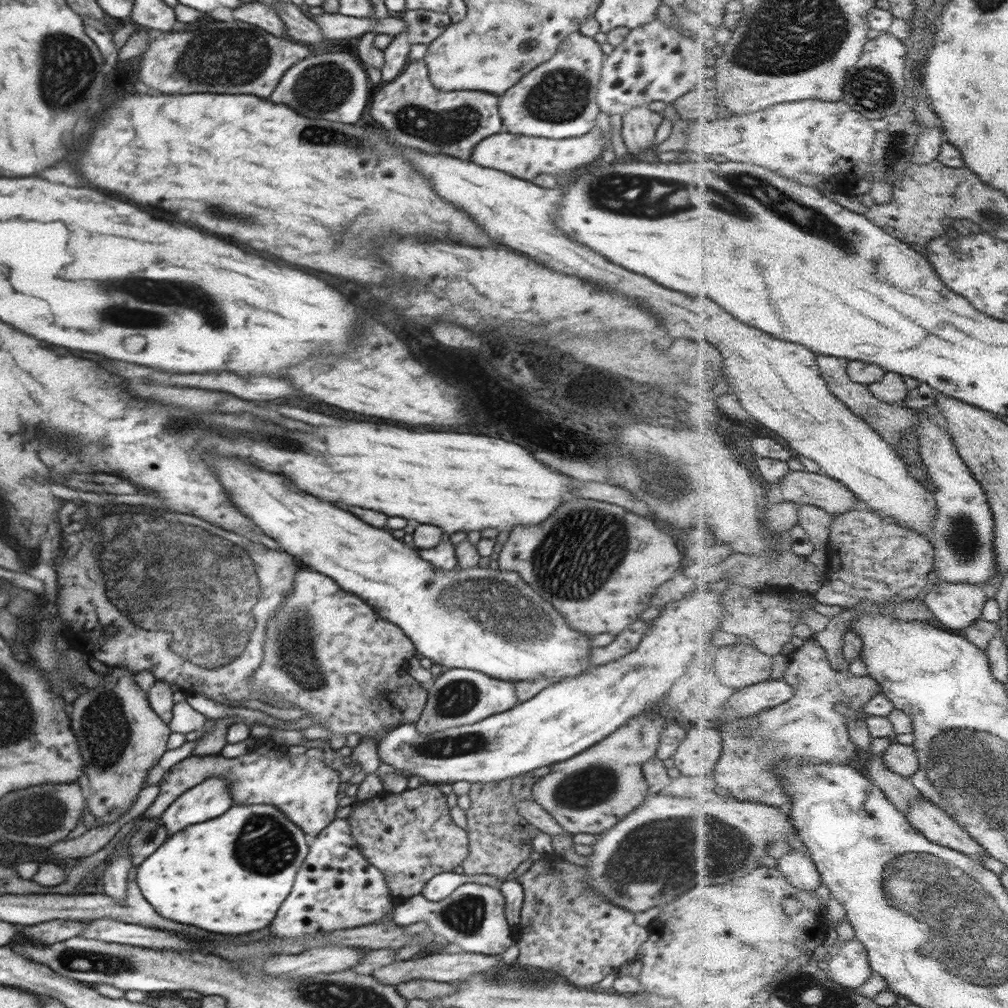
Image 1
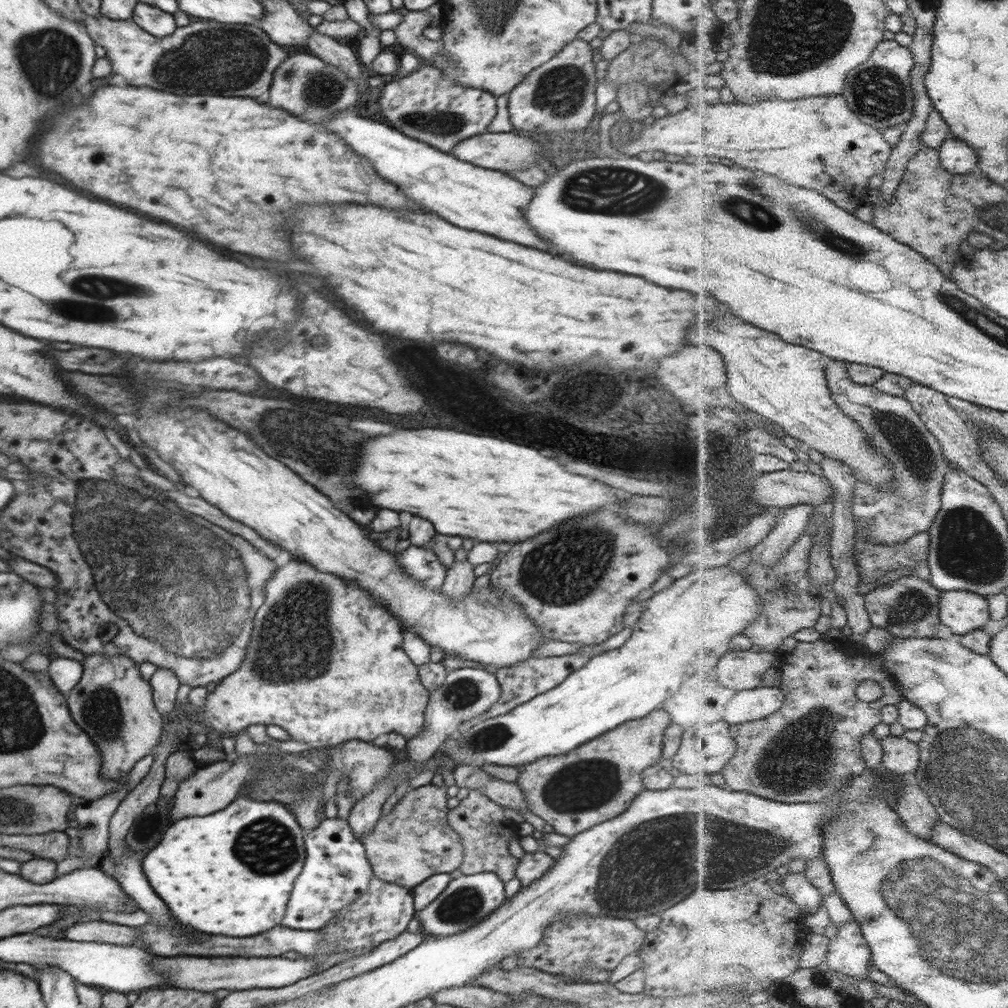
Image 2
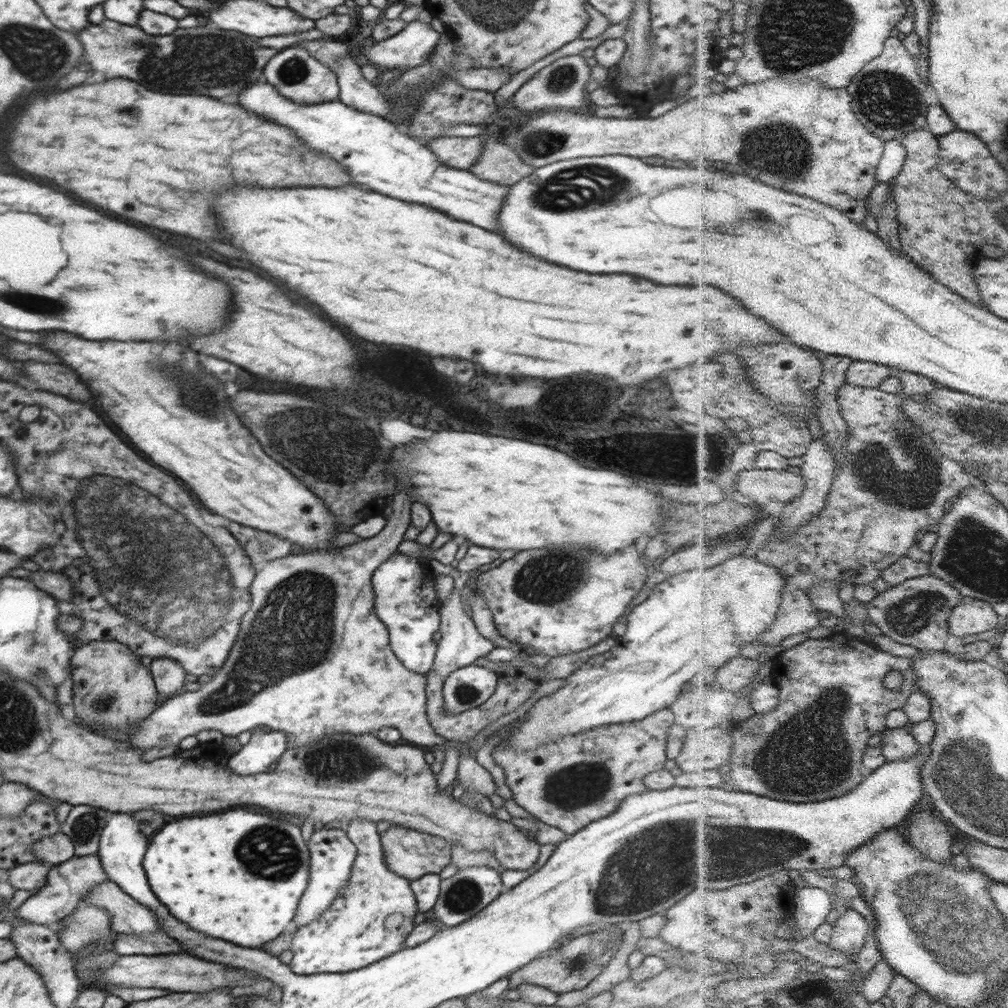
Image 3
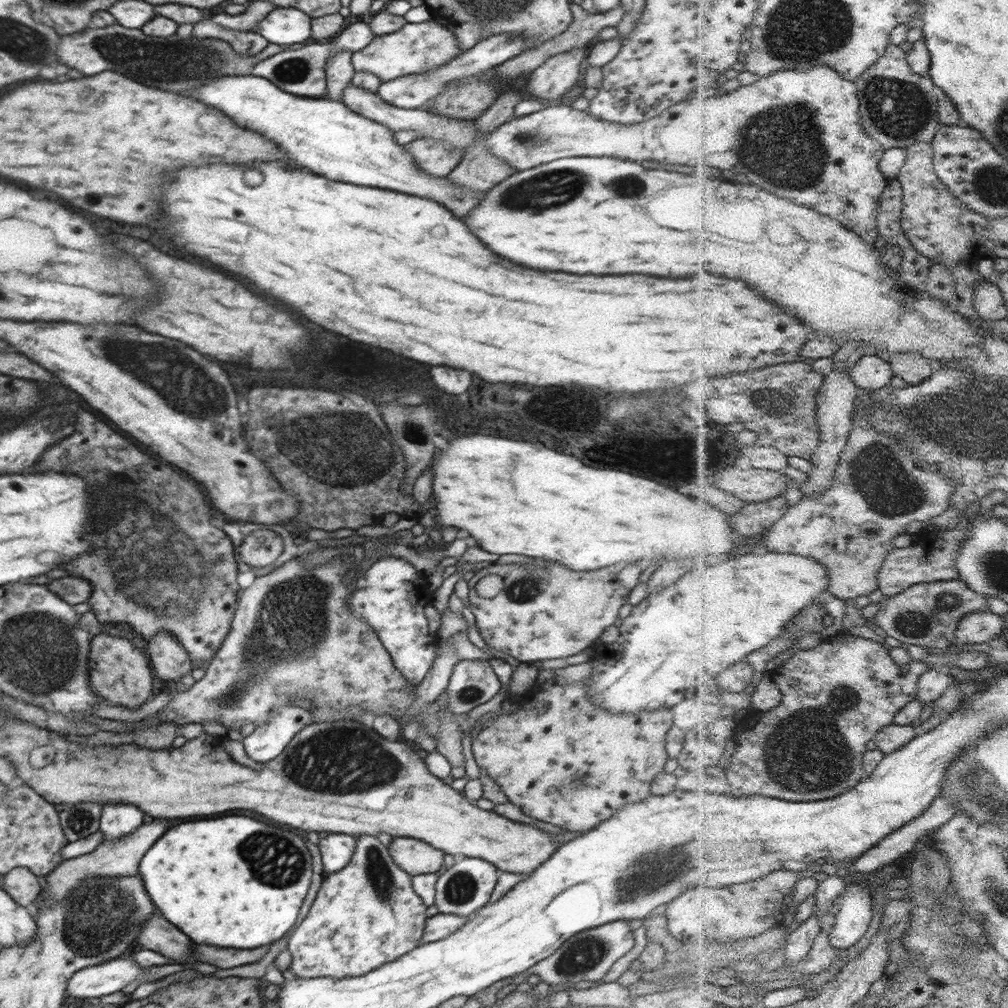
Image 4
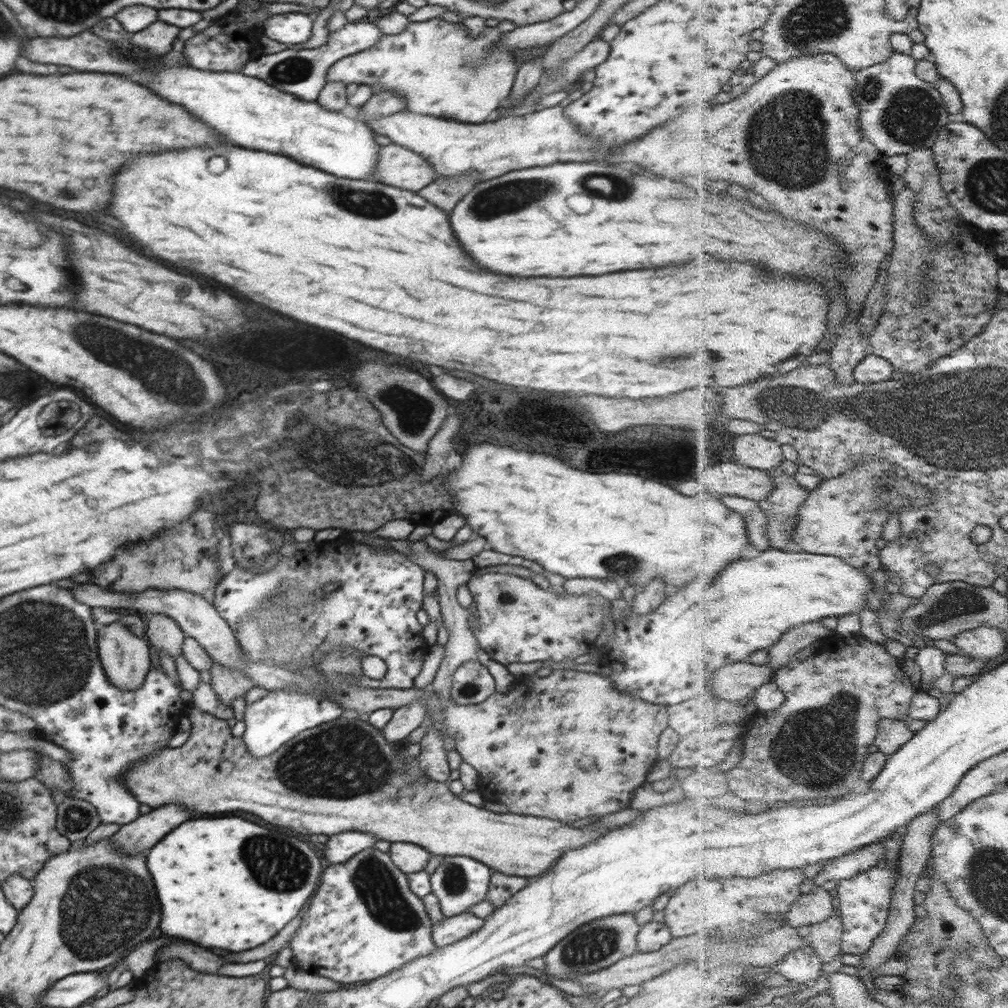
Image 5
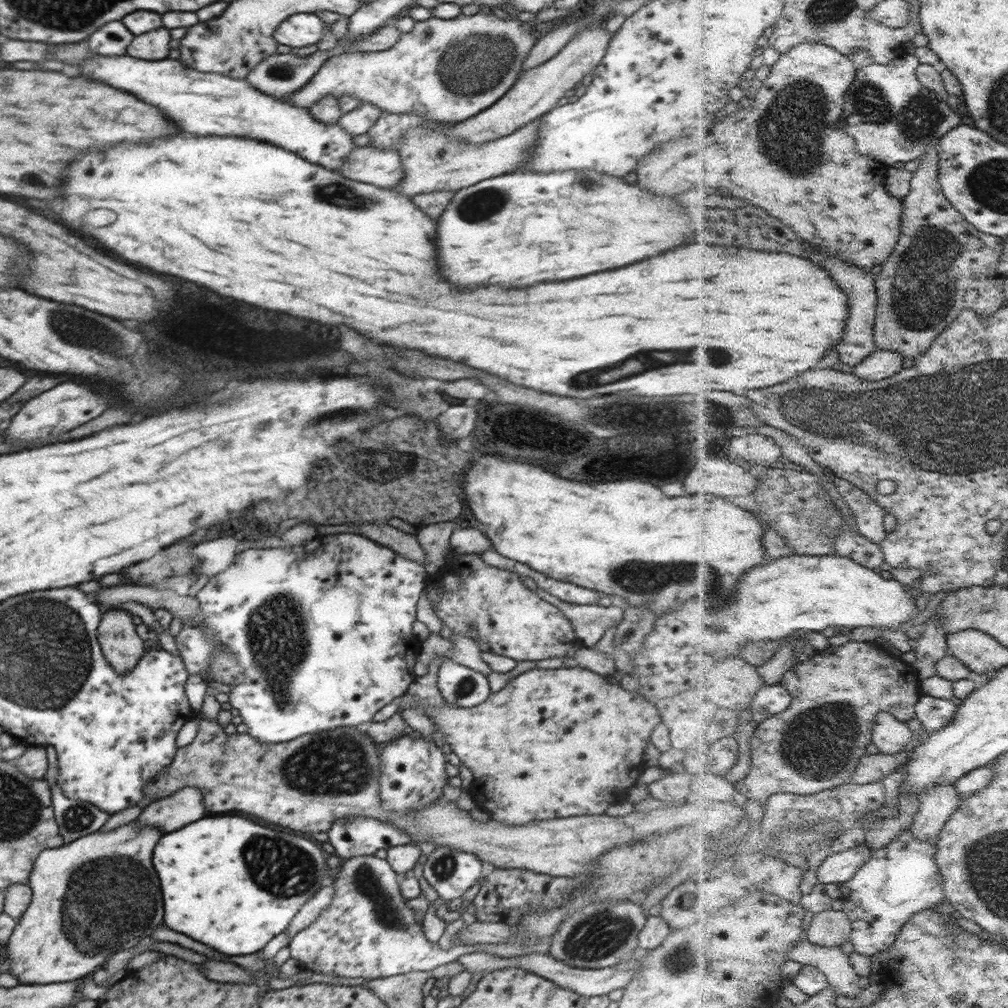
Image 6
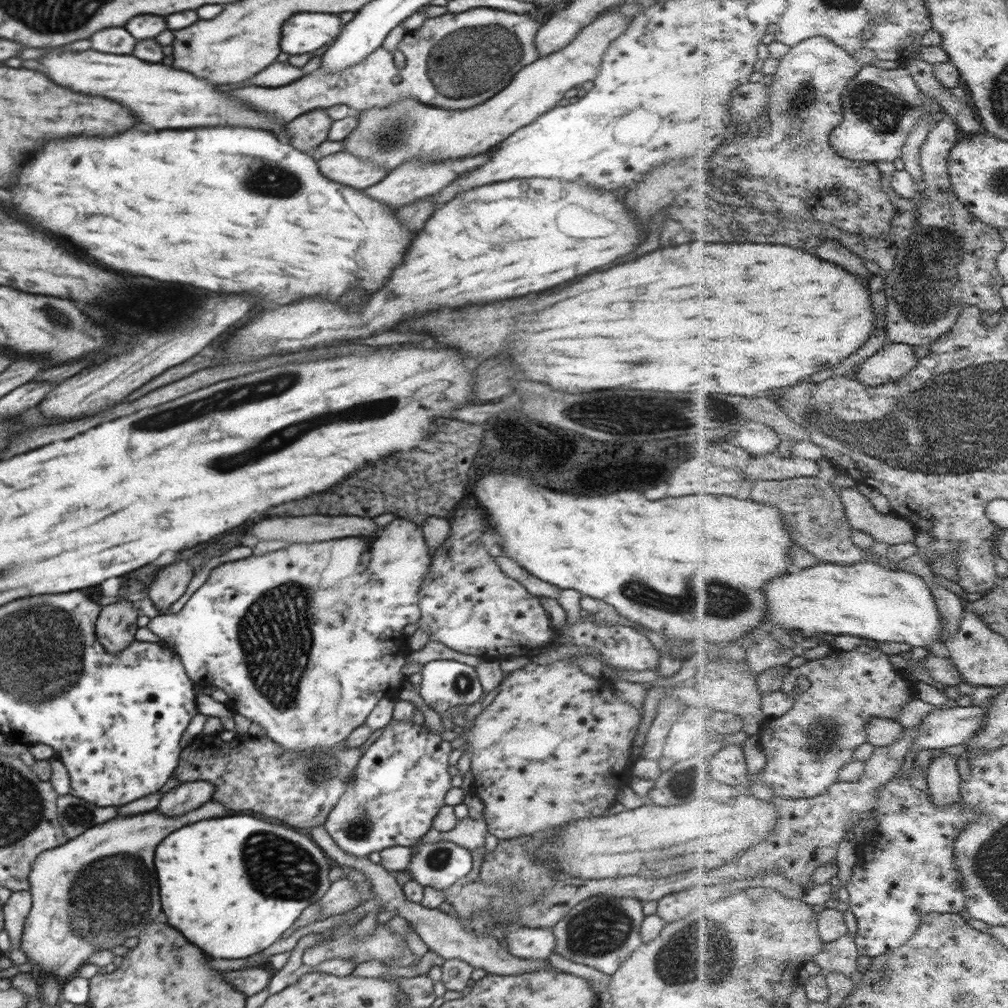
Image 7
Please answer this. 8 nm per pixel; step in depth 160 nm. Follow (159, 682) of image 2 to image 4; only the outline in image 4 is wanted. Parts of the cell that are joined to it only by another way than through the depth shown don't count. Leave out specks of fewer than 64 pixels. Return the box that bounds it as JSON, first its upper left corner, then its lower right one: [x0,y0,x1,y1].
[147,631,193,680]

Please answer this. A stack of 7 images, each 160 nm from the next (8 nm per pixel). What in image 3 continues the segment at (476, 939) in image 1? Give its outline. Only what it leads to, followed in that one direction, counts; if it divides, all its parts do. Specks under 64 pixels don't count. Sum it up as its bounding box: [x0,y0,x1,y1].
[430,866,502,927]

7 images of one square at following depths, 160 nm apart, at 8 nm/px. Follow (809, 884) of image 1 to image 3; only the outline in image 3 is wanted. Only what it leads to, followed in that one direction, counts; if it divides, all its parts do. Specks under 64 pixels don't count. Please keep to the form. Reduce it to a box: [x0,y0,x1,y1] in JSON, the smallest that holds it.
[795,887,833,938]

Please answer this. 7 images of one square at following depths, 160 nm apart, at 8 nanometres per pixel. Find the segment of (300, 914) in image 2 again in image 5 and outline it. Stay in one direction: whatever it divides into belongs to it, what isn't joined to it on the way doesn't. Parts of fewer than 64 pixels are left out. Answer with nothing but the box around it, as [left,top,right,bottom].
[322,831,377,864]

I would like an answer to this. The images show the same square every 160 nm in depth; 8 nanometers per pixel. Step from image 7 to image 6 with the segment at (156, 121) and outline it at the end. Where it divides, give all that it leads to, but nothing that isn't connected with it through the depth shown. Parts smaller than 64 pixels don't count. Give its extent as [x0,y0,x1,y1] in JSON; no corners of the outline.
[80,56,356,171]

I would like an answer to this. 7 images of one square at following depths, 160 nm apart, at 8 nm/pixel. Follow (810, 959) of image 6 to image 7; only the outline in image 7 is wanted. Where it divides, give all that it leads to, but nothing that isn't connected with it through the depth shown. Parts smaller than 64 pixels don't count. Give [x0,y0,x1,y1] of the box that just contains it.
[814,933,860,976]

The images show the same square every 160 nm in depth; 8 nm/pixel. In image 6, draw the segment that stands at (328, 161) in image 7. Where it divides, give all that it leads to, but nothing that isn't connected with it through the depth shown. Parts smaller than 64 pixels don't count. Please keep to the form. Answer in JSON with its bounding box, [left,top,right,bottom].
[336,146,403,189]

